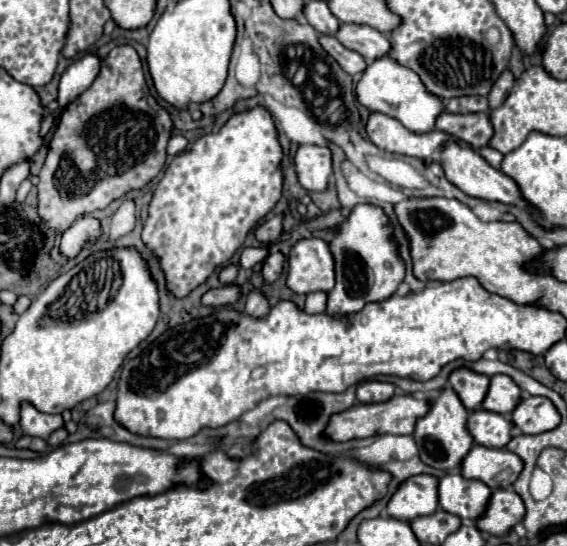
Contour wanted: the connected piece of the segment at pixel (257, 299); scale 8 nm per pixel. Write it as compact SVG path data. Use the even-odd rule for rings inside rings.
M248 293L246 295L246 313L256 319L266 317L270 313L270 305L268 305L266 297L260 293Z

